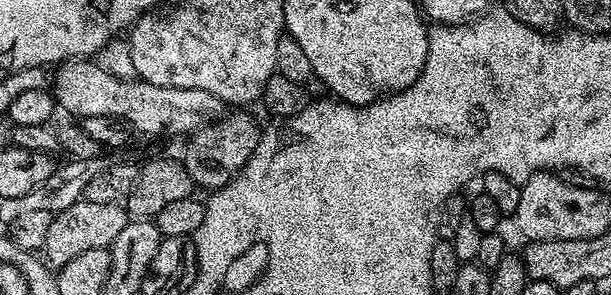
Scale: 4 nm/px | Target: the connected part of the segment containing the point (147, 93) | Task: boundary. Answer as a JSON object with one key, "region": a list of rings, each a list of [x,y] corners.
{"region":[[[70,59],[56,66],[57,74],[53,77],[51,92],[57,99],[58,106],[62,110],[66,109],[66,114],[77,119],[94,117],[95,115],[107,115],[108,117],[121,117],[128,121],[134,130],[141,133],[161,133],[164,129],[169,129],[173,137],[180,133],[192,135],[205,125],[211,125],[215,121],[226,116],[226,102],[219,99],[219,95],[211,95],[211,91],[199,91],[199,87],[159,87],[155,83],[147,83],[140,79],[124,81],[121,77],[116,77],[113,73],[108,73],[101,65],[96,65],[93,59]]]}

